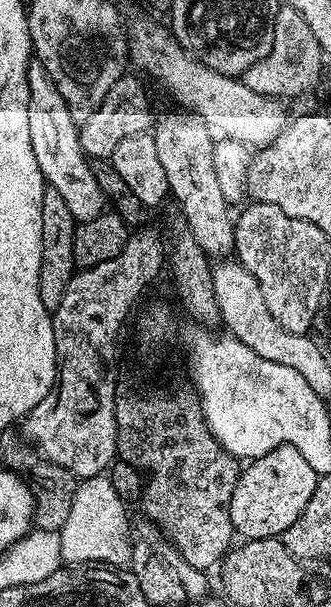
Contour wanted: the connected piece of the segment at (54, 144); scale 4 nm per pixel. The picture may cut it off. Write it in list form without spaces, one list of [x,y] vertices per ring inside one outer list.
[[[36,60],[30,61],[27,72],[29,85],[29,119],[31,120],[31,148],[35,152],[35,160],[39,160],[39,168],[43,172],[46,183],[67,203],[73,221],[86,222],[95,220],[95,216],[103,213],[107,206],[105,191],[99,188],[95,176],[89,167],[89,159],[81,151],[81,136],[78,123],[71,116],[63,96],[59,96],[59,88],[51,80],[51,76]]]

